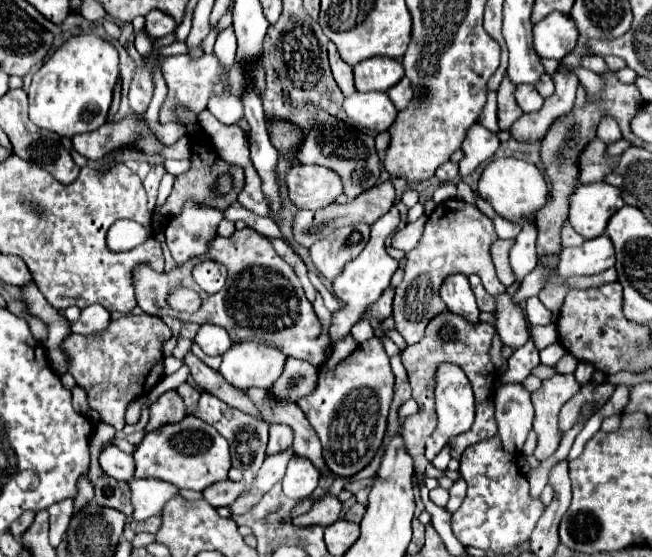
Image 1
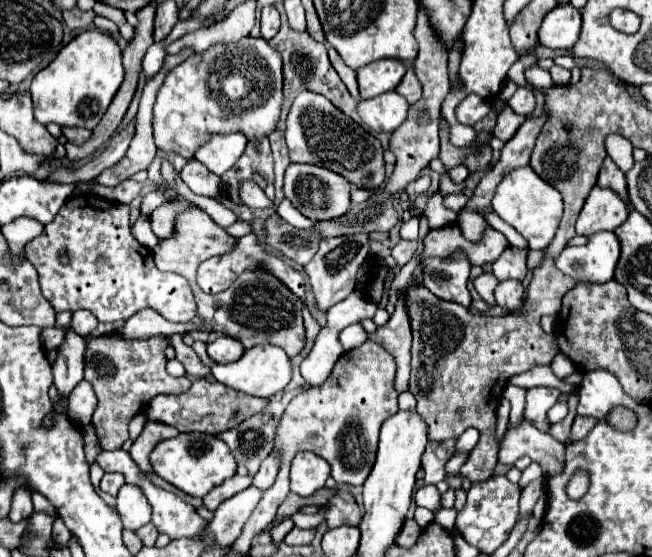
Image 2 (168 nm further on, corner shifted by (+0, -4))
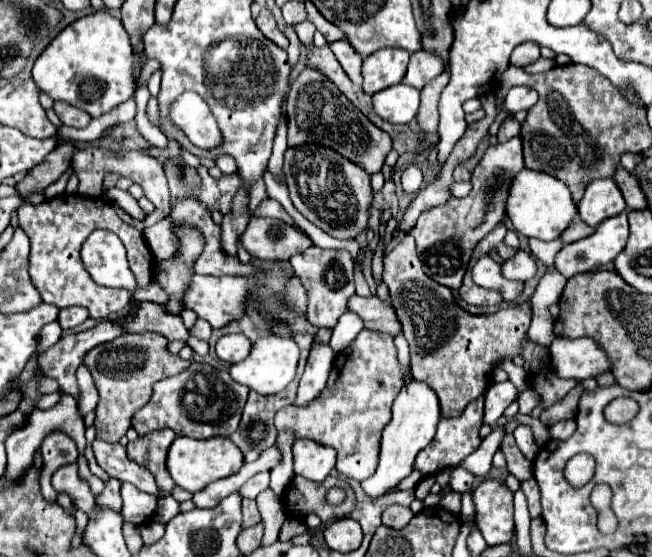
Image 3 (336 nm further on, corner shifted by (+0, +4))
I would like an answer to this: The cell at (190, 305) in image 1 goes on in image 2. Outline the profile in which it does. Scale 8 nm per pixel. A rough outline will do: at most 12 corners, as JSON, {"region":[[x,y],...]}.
{"region":[[72,196],[26,246],[56,312],[196,314],[126,204]]}

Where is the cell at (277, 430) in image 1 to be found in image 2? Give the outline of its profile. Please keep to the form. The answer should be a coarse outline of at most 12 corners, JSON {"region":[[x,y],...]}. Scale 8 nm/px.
{"region":[[270,456],[262,462],[254,484],[268,490],[278,474],[278,460]]}

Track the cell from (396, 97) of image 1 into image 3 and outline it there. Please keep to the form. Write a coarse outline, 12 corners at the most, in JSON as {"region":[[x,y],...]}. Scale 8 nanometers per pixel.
{"region":[[414,52],[404,84],[424,88],[444,70],[436,54]]}

